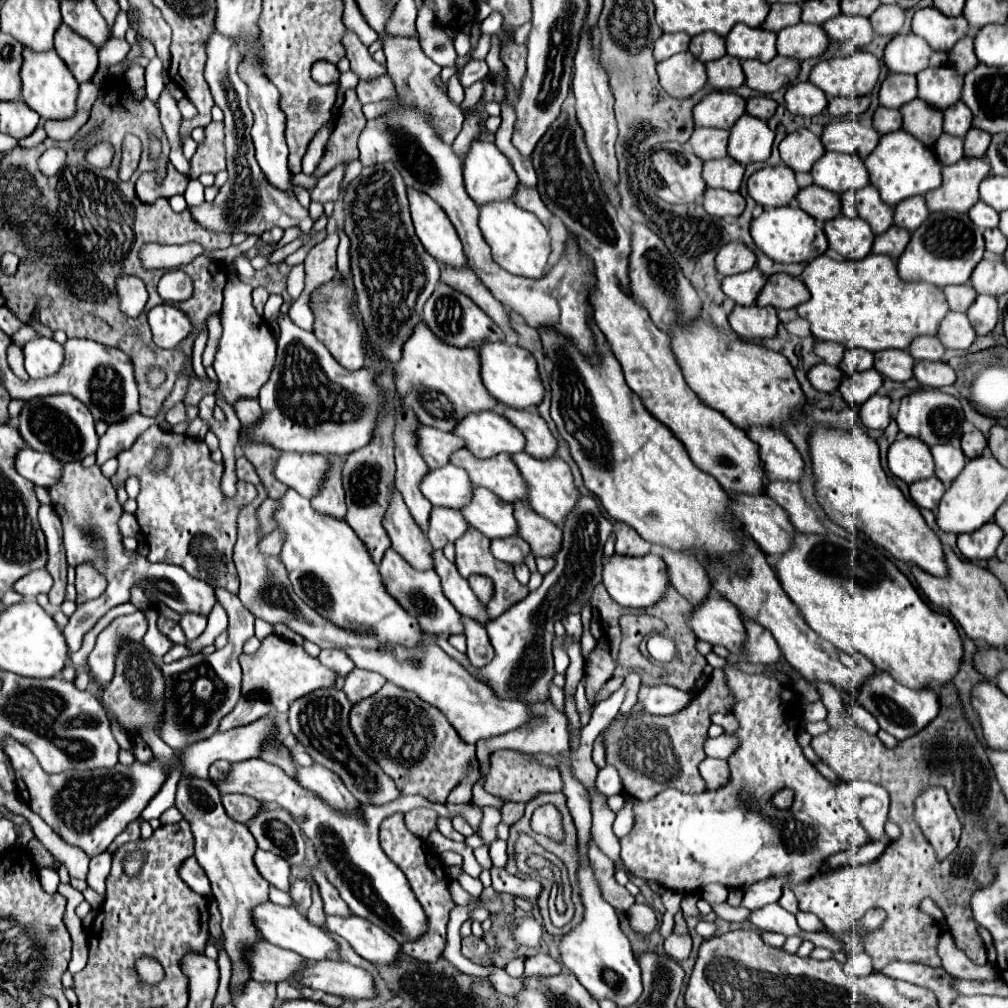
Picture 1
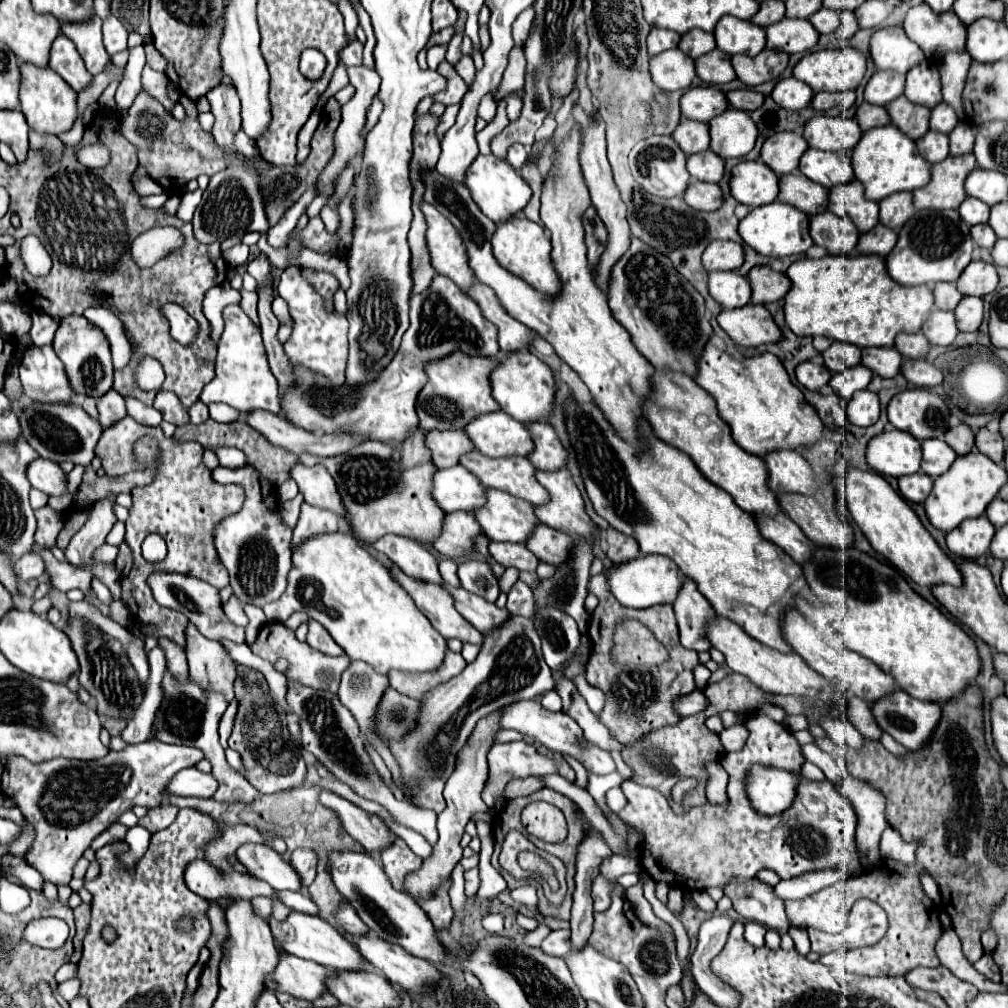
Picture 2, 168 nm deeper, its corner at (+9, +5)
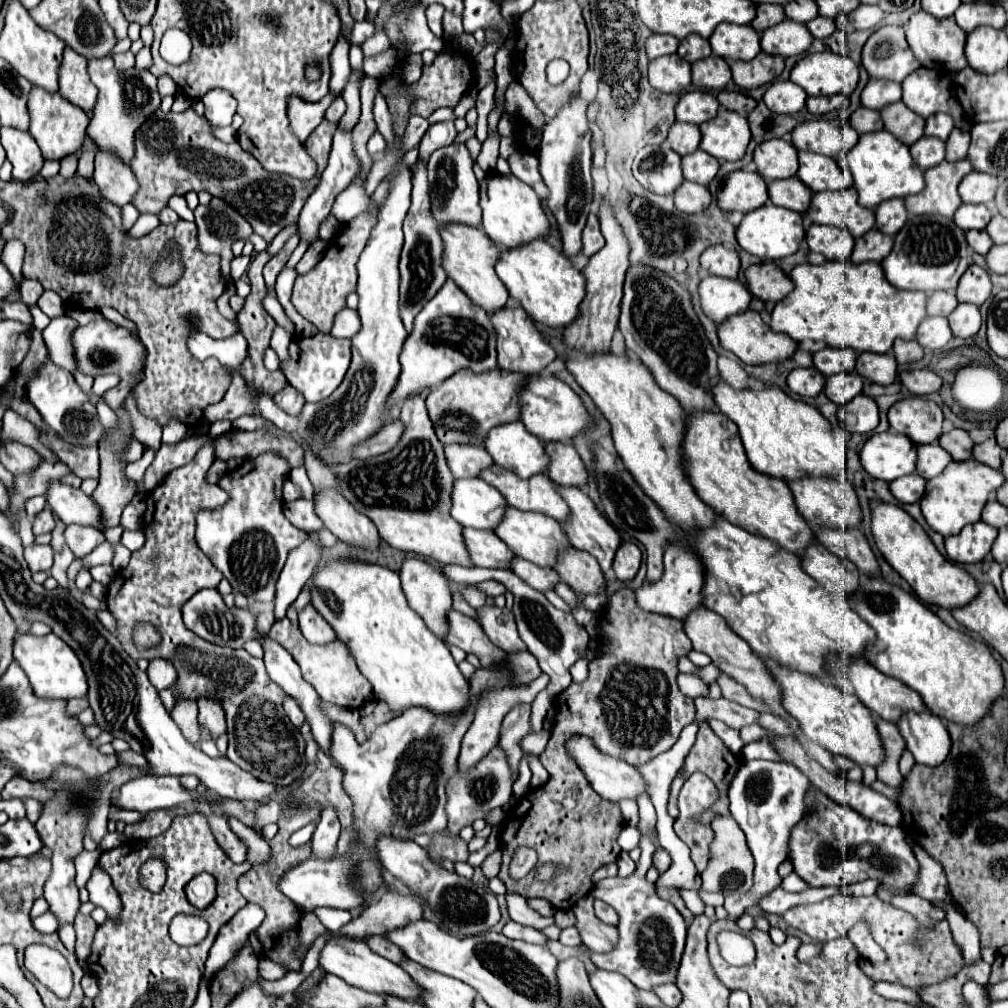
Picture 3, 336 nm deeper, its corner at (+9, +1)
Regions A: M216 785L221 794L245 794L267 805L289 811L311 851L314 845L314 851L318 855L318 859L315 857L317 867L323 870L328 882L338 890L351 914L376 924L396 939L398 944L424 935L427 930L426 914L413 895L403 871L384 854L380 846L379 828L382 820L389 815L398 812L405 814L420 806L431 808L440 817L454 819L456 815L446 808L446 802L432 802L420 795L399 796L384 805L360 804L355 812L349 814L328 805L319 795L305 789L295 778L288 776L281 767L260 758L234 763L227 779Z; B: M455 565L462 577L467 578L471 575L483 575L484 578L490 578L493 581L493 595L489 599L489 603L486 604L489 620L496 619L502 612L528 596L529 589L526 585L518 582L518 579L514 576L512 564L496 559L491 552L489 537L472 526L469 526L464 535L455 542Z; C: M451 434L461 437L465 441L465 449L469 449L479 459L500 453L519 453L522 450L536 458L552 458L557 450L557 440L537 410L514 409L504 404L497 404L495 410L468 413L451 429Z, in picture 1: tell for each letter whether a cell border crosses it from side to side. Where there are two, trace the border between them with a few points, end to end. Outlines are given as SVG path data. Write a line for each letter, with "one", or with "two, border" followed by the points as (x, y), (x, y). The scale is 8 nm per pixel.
A: one
B: one
C: two, border (496, 409), (503, 418), (519, 430), (525, 440), (523, 449)

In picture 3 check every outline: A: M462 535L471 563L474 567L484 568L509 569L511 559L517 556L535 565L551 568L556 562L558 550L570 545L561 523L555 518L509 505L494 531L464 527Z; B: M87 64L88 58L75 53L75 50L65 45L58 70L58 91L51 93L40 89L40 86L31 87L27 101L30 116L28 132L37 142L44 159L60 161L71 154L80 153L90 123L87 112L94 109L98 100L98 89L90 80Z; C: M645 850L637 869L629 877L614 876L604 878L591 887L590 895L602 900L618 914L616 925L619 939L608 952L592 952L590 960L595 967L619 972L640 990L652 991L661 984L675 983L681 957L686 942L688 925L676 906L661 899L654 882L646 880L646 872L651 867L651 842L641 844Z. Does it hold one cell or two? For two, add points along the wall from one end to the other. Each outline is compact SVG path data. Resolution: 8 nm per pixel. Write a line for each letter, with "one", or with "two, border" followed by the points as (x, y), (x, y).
A: two, border (494, 531), (495, 535), (515, 556)
B: two, border (58, 90), (65, 98), (86, 113)
C: one

